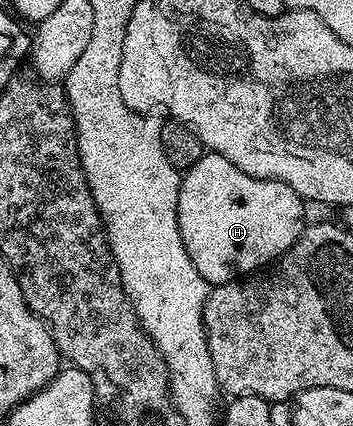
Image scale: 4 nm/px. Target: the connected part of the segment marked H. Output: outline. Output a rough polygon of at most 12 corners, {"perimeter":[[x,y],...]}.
{"perimeter":[[205,153],[177,220],[209,284],[252,276],[307,226],[295,189]]}

